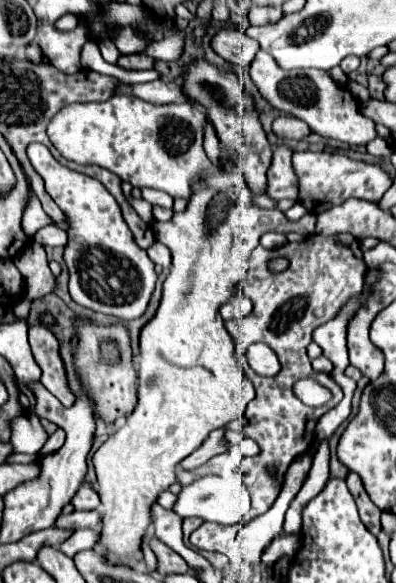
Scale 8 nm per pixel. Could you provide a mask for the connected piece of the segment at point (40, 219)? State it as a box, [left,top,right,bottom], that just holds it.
[23,191,51,239]

